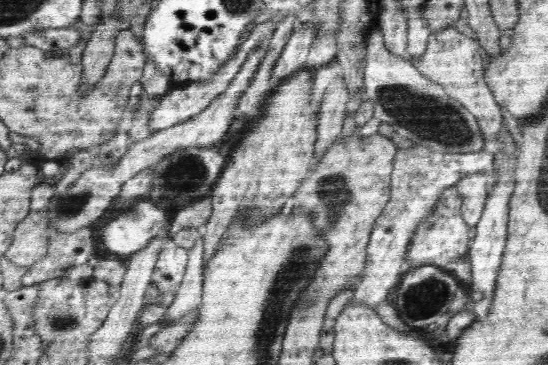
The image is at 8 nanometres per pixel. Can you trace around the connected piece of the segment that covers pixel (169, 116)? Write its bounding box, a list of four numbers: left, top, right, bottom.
[149,18,279,131]

